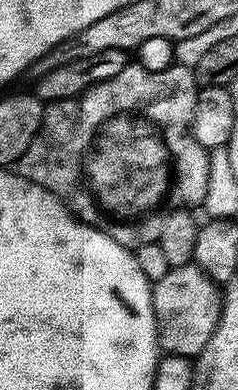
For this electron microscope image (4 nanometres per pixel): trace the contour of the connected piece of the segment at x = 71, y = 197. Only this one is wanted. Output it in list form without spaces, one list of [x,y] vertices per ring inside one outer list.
[[[129,62],[121,70],[121,74],[113,74],[113,78],[103,80],[100,84],[92,84],[80,96],[74,96],[68,100],[50,101],[43,109],[41,126],[37,130],[33,142],[29,142],[29,150],[25,150],[25,154],[21,154],[21,158],[17,162],[17,171],[29,182],[49,190],[83,223],[101,230],[106,236],[113,238],[113,242],[132,250],[146,244],[156,243],[159,238],[159,229],[153,226],[156,221],[166,216],[168,212],[198,209],[209,190],[209,162],[211,158],[208,149],[203,148],[201,142],[197,142],[197,138],[191,133],[191,123],[197,106],[199,89],[200,85],[196,81],[194,71],[180,64],[174,63],[165,70],[154,72],[153,70],[145,70],[138,62]]]

